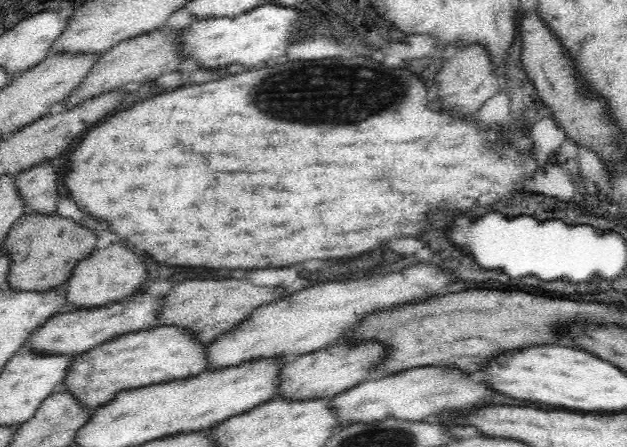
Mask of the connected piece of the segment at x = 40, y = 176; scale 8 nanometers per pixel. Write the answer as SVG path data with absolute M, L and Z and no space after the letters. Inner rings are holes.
M52 160L39 163L17 174L17 188L25 200L25 211L51 213L61 197L63 167Z

